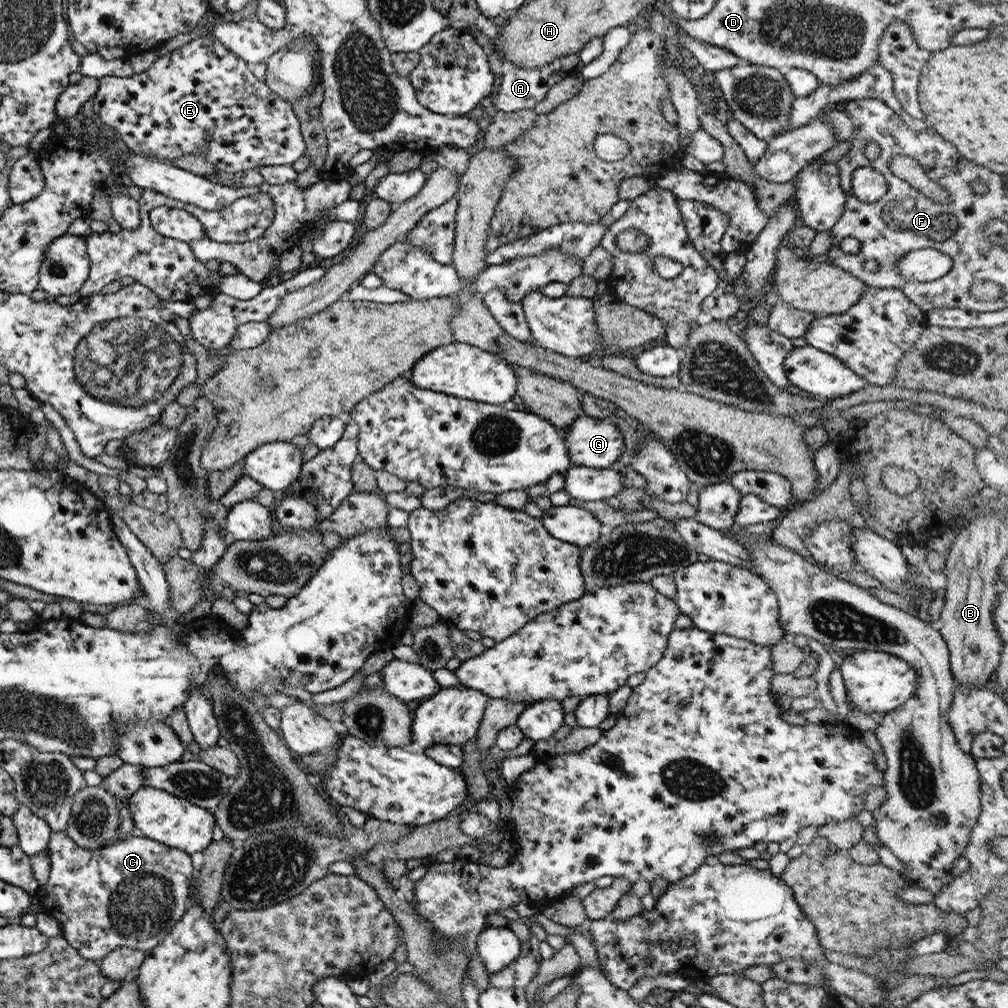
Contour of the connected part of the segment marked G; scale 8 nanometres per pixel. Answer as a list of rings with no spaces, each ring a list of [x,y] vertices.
[[[582,414],[575,417],[568,430],[562,431],[571,464],[586,468],[610,468],[624,453],[620,429],[609,419]]]

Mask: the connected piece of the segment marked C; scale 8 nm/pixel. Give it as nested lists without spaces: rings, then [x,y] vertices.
[[[65,831],[52,832],[50,842],[47,850],[49,850],[50,872],[48,880],[44,886],[40,885],[38,892],[33,896],[41,905],[40,910],[52,918],[56,918],[62,926],[61,936],[66,939],[79,953],[80,956],[86,960],[100,961],[109,952],[120,946],[128,946],[130,948],[137,948],[149,952],[155,946],[158,946],[168,936],[172,928],[179,922],[182,915],[186,912],[189,905],[189,893],[191,892],[192,884],[192,860],[190,854],[178,848],[170,848],[157,840],[142,837],[140,835],[130,836],[124,840],[118,839],[116,842],[96,850],[86,850],[80,848]]]

